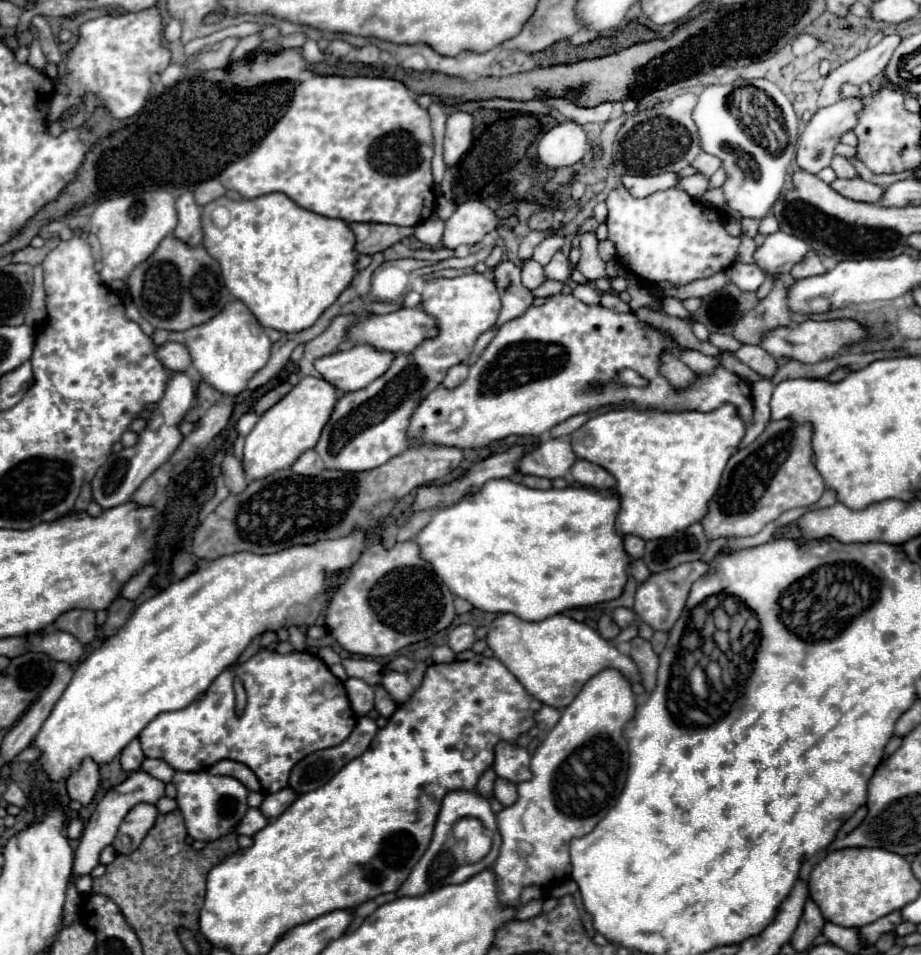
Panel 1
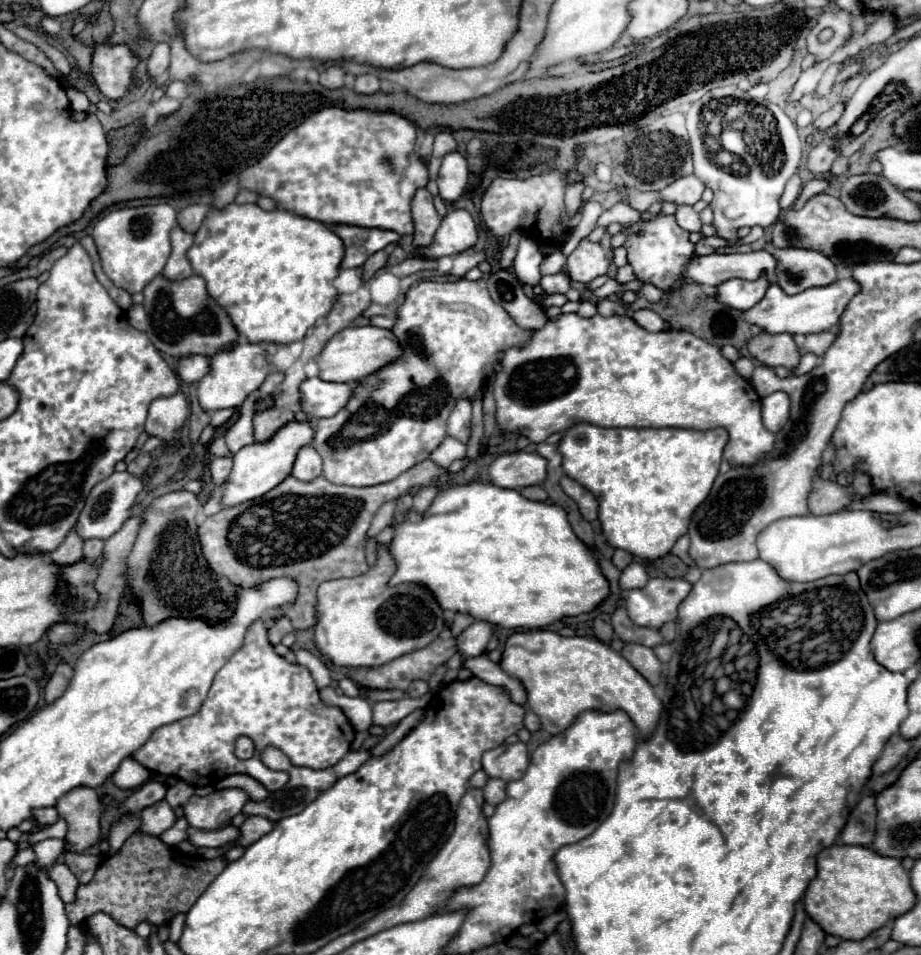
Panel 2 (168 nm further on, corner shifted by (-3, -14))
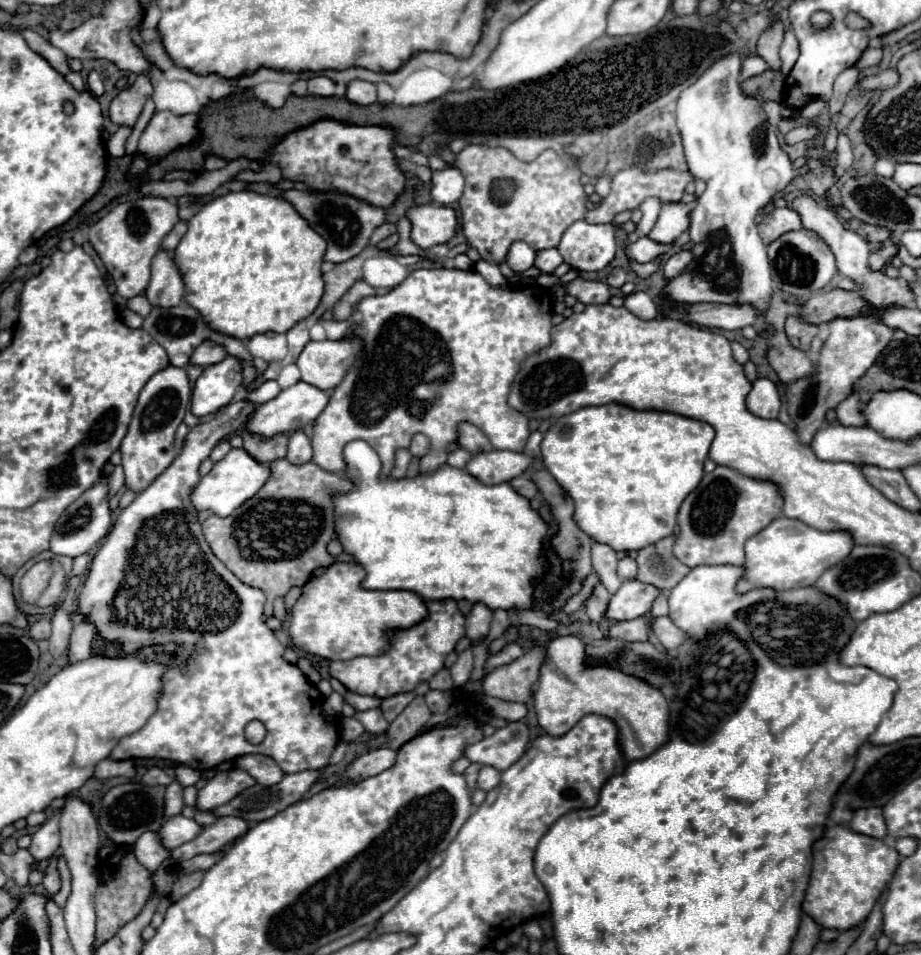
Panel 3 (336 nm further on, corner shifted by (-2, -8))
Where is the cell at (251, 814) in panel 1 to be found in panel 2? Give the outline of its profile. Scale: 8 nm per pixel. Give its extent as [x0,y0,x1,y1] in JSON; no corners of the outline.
[187,826,239,848]

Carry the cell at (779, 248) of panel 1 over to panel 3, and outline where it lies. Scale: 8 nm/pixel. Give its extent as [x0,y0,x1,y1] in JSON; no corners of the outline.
[662,250,692,278]

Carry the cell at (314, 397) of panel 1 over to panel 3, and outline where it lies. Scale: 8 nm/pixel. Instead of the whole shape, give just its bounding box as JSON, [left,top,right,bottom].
[192,448,270,518]

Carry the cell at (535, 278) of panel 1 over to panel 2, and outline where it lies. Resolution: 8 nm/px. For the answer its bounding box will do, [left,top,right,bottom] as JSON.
[513,234,543,288]

